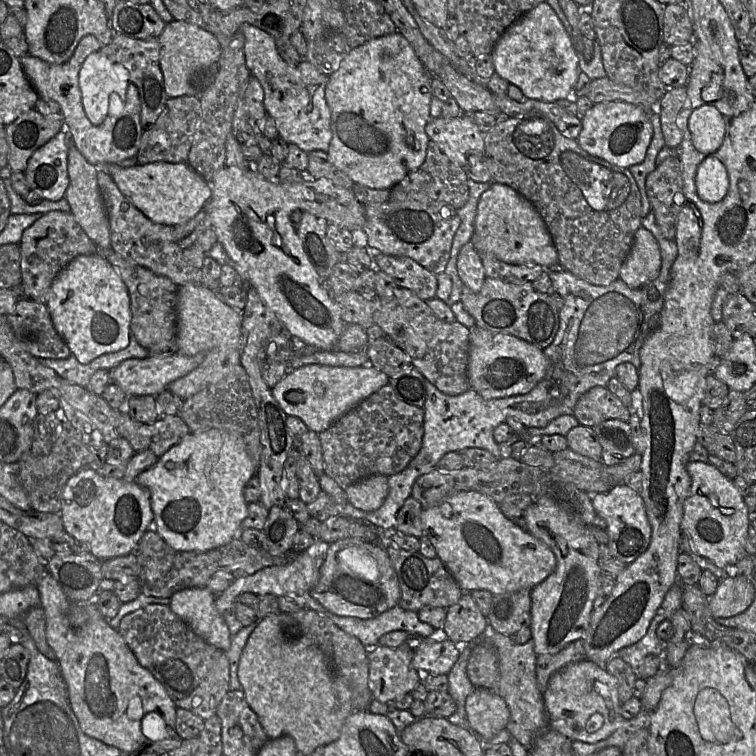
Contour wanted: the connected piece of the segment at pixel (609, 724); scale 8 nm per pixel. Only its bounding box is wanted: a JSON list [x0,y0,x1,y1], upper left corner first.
[542,660,624,743]

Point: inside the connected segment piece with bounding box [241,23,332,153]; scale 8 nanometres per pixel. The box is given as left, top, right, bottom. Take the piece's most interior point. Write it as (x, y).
(294, 96)

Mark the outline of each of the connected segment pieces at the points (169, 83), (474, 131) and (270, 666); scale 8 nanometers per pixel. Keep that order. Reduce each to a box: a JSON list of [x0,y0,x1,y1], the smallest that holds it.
[[158,20,221,98],[425,115,485,167],[238,612,353,754]]

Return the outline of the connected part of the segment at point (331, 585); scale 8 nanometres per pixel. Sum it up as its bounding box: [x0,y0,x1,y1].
[311,538,400,619]

